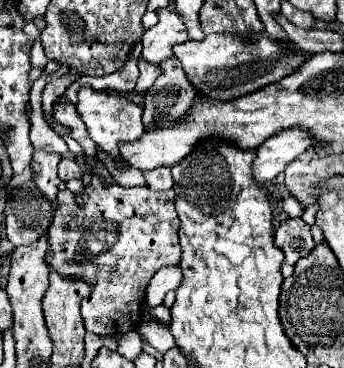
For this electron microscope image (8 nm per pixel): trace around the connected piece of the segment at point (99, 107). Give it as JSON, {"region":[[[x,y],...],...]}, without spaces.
{"region":[[[83,86],[79,90],[79,104],[77,104],[77,110],[91,134],[91,138],[97,142],[97,146],[101,150],[107,152],[107,156],[115,162],[115,168],[119,170],[127,170],[129,164],[125,164],[125,160],[121,160],[121,154],[119,154],[119,144],[121,142],[133,142],[133,140],[139,140],[139,136],[145,132],[143,128],[143,122],[141,122],[141,108],[125,98],[121,98],[119,94],[111,94],[111,92],[97,92],[97,90],[91,90],[89,86]]]}

